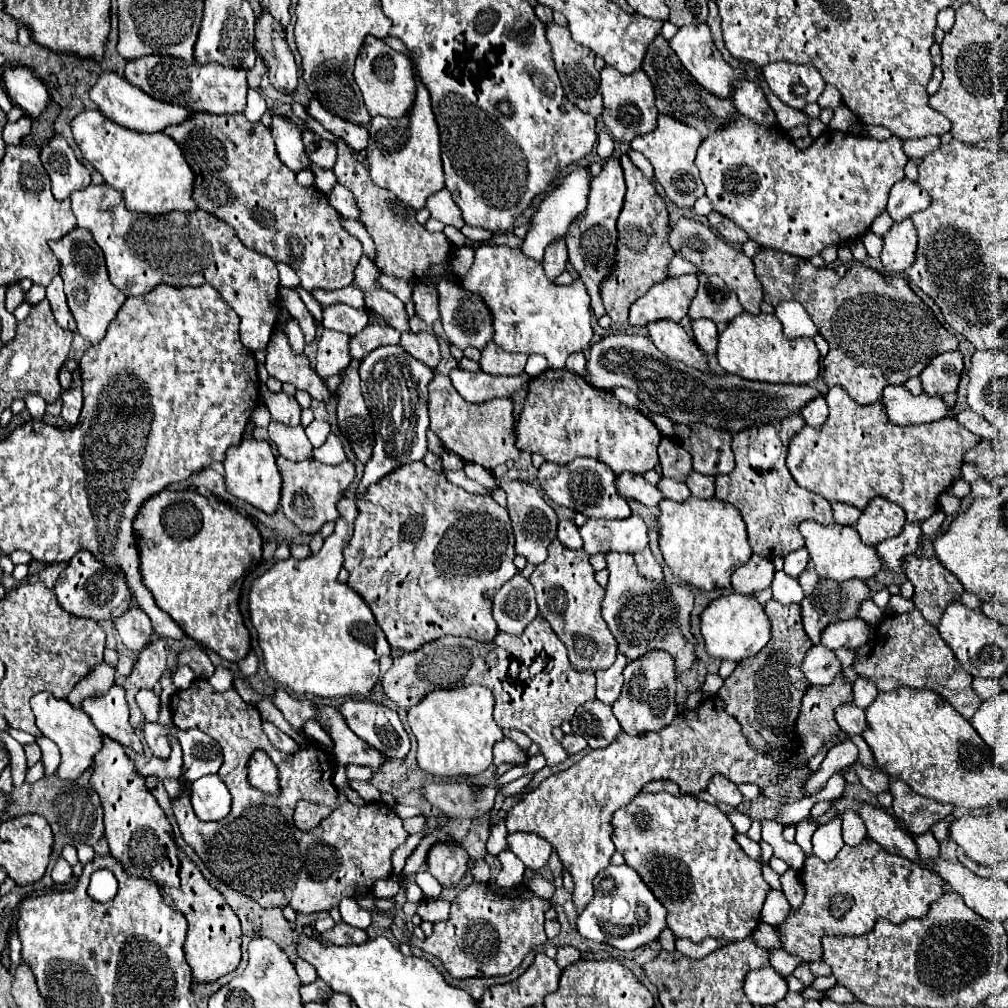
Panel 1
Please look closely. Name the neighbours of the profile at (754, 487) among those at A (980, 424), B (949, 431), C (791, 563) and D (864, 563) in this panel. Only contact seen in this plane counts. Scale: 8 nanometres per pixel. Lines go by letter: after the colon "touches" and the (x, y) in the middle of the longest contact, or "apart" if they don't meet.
A: apart
B: touches (792, 475)
C: touches (794, 551)
D: touches (812, 520)

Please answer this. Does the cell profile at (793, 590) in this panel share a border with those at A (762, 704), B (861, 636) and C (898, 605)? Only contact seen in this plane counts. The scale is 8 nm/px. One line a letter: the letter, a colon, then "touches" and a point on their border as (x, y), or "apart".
A: touches (785, 604)
B: apart
C: apart

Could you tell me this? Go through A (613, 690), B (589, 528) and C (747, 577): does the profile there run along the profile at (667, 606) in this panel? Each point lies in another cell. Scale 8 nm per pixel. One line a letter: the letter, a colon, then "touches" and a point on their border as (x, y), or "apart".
A: touches (623, 655)
B: touches (619, 552)
C: apart

